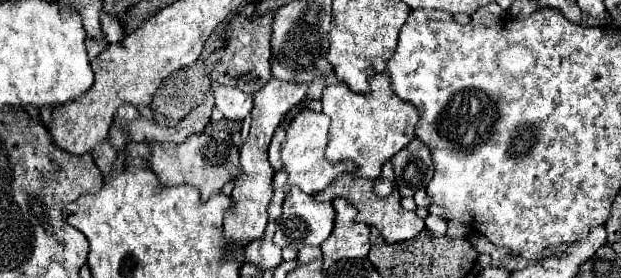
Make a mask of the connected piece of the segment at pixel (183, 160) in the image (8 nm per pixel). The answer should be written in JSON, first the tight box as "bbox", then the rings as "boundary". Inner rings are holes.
{"bbox":[151,131,239,201],"boundary":[[[215,131],[215,133],[203,133],[187,139],[185,143],[155,143],[151,145],[151,169],[157,173],[159,181],[163,185],[181,185],[189,183],[199,189],[201,199],[207,201],[213,193],[221,191],[221,187],[227,181],[233,181],[239,171],[239,147],[233,143],[231,135],[227,131]]]}

